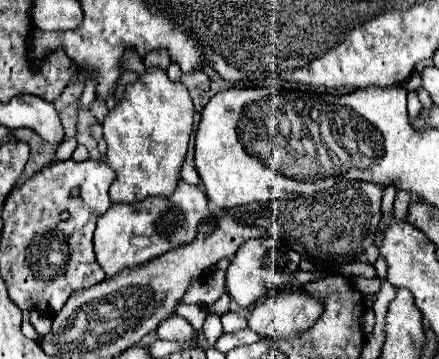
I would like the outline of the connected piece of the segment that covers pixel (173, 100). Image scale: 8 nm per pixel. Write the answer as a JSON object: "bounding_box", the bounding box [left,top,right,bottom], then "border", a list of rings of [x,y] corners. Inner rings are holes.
{"bounding_box":[103,70,193,204],"border":[[[149,70],[135,84],[127,84],[123,100],[111,110],[103,122],[103,134],[107,142],[105,162],[115,170],[115,180],[109,188],[109,198],[113,204],[131,204],[147,196],[169,198],[177,184],[181,182],[181,166],[187,154],[187,144],[193,128],[193,104],[187,88],[179,82],[169,82],[165,70]]]}

